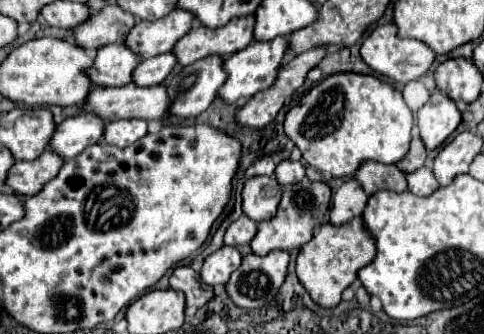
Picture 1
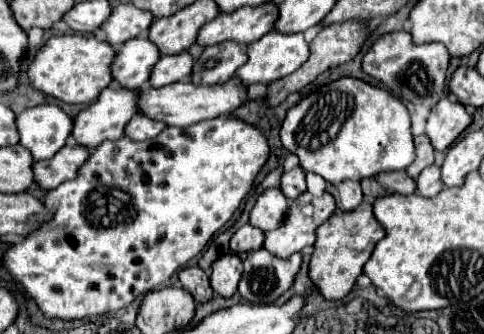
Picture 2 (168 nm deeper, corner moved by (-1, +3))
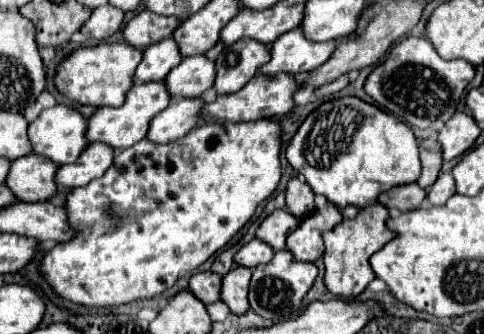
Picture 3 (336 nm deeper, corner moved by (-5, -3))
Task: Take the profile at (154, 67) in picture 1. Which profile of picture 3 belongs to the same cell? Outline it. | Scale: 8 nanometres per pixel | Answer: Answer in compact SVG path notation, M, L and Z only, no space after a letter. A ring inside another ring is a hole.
M205 56L183 58L165 78L167 92L173 98L199 98L213 86L215 64Z

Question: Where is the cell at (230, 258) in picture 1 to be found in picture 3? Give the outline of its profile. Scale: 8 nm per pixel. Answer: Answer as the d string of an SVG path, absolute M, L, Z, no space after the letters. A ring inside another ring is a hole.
M235 266L229 270L229 274L223 276L221 300L229 306L233 314L245 314L249 310L247 302L249 278L251 278L251 268L247 266Z

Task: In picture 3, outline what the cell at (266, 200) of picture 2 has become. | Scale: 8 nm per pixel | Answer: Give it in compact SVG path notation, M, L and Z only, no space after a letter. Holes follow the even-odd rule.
M279 208L273 210L257 228L257 238L267 242L275 252L285 248L285 238L289 232L293 232L299 226L299 220L289 214L289 210Z

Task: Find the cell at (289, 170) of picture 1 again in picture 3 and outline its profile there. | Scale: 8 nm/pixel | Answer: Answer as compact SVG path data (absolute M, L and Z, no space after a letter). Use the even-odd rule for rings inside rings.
M291 178L287 184L287 210L299 220L313 212L313 190L303 178Z

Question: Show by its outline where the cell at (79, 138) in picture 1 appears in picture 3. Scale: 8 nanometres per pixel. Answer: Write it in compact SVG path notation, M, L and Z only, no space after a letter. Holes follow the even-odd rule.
M147 82L147 84L133 84L125 104L119 108L97 108L95 114L87 120L87 142L105 142L111 148L129 148L135 142L143 140L153 116L169 106L169 94L163 82Z

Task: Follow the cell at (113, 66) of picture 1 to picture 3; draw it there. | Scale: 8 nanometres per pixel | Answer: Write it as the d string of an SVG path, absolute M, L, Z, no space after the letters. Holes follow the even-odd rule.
M165 38L143 50L143 60L139 62L133 78L135 82L163 82L165 74L169 74L169 70L181 60L183 58L173 38Z

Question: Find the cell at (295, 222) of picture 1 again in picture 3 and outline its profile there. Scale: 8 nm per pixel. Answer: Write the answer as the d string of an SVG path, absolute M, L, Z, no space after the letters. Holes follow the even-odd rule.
M329 204L329 212L327 212L327 210L315 210L313 214L305 216L303 222L287 236L285 250L289 250L289 252L293 254L293 258L299 260L299 262L315 262L315 260L321 258L321 254L323 254L323 238L321 238L321 234L323 234L325 230L331 230L331 228L333 228L335 224L339 224L341 220L343 220L343 216L341 216L339 208L333 206L333 204Z

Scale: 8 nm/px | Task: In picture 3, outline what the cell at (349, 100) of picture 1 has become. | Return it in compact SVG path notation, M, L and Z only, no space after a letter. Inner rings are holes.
M355 96L335 98L313 110L291 138L287 160L305 176L315 194L323 194L339 208L347 204L363 208L393 186L417 182L421 174L417 140L411 126Z

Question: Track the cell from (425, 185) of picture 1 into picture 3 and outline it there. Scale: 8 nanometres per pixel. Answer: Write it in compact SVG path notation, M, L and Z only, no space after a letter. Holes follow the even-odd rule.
M441 172L439 178L435 180L435 184L427 190L427 200L429 200L431 204L441 206L441 204L445 204L447 198L453 196L453 194L455 194L455 180L453 180L453 176Z

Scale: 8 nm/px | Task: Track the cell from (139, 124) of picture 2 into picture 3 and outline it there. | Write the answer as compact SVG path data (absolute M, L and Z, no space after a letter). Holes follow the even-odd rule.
M183 98L177 104L167 106L151 120L145 138L155 144L169 144L185 136L191 128L199 126L203 104L201 98Z

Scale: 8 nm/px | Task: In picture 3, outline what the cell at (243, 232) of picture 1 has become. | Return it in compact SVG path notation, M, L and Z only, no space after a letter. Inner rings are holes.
M253 238L251 242L247 242L235 254L235 262L239 266L247 266L247 268L255 268L257 264L267 264L271 258L273 258L273 248L265 242L261 242L259 238Z

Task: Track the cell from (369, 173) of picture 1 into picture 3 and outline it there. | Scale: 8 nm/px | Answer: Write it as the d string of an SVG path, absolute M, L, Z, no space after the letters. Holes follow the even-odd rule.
M407 184L407 186L393 186L393 190L387 190L377 200L387 208L407 212L407 210L419 208L423 204L425 196L427 196L427 192L423 188L419 188L417 184Z

